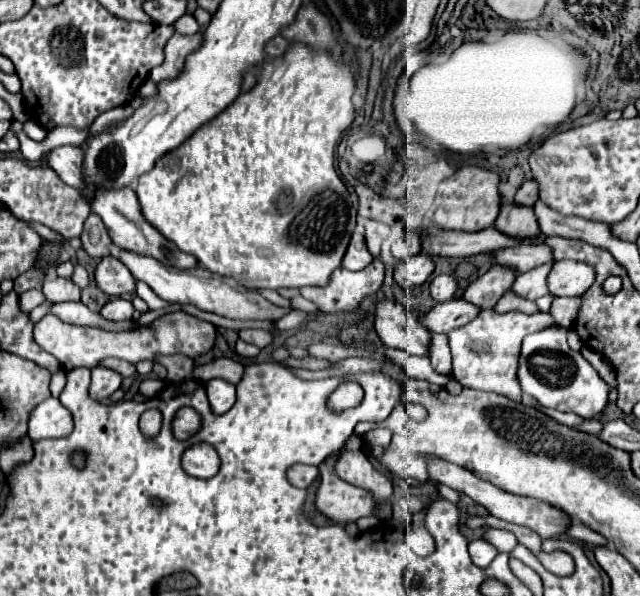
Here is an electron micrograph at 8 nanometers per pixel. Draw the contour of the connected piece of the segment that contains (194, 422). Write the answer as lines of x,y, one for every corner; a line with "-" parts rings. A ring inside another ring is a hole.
191,407
181,408
173,420
172,429
177,439
189,439
201,427
201,417

